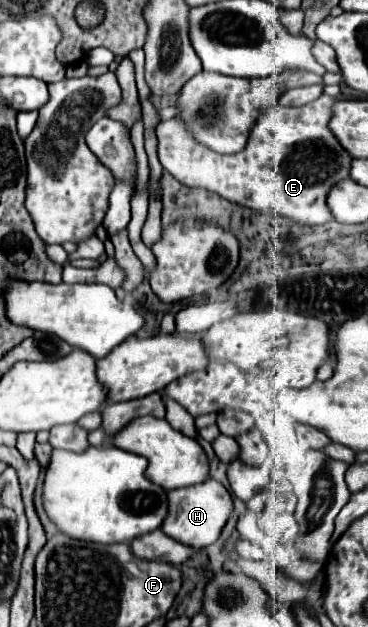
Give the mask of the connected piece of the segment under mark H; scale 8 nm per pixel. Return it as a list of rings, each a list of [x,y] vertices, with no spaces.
[[[213,479],[183,489],[171,489],[167,491],[167,501],[169,501],[169,513],[161,525],[161,531],[167,533],[171,539],[189,545],[193,549],[203,549],[215,543],[233,511],[233,501],[229,491],[219,481]]]

